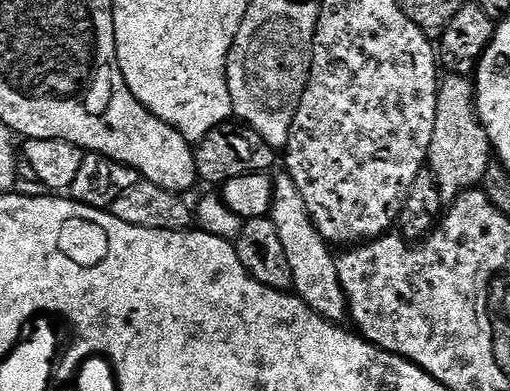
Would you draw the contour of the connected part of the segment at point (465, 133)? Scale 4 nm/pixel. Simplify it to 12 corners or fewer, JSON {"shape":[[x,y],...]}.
{"shape":[[469,77],[441,79],[428,169],[443,203],[492,164]]}

